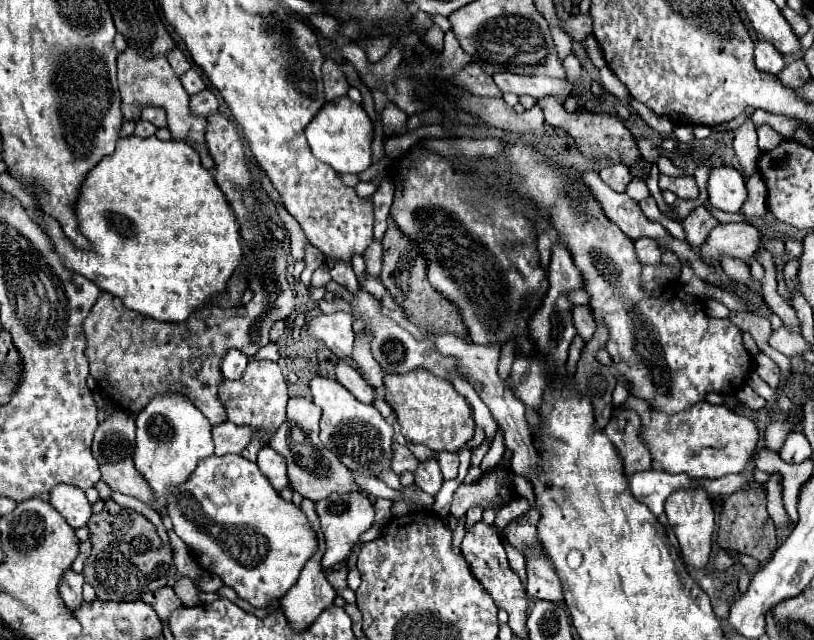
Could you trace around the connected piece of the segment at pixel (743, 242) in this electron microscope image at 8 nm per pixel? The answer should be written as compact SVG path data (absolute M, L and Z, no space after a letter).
M719 223L711 229L705 243L699 247L701 255L711 261L721 257L749 259L761 243L761 233L749 223Z

